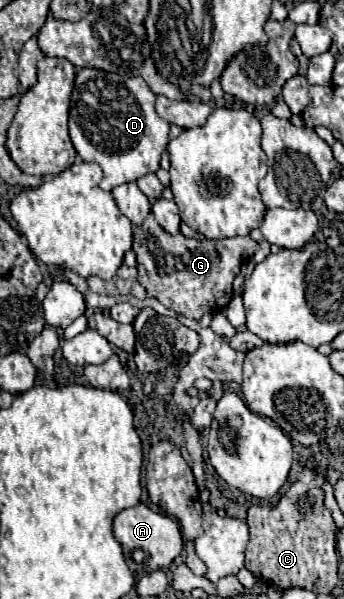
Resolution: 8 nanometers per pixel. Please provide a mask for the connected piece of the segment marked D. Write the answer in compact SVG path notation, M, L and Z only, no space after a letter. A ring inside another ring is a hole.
M80 68L76 72L72 102L70 102L70 138L84 162L100 164L104 176L102 190L112 190L124 182L136 182L140 176L156 172L160 168L160 156L168 146L170 124L156 114L156 94L140 80L140 76L120 76L114 72L100 72L96 68Z

